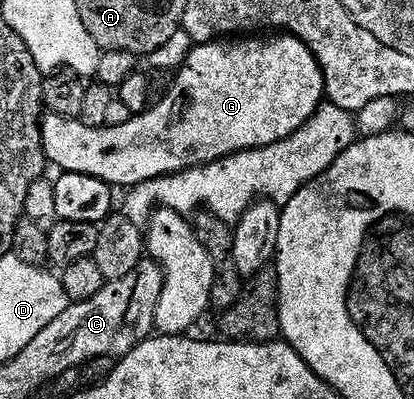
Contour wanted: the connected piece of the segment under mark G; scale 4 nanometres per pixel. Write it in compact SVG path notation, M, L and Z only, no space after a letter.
M270 34L265 38L219 38L206 44L194 44L191 49L182 69L177 69L171 88L145 112L131 116L124 126L89 128L80 118L47 115L42 121L42 149L47 161L62 172L88 174L100 178L105 184L129 190L146 180L199 168L201 164L222 160L234 152L272 146L296 134L296 130L300 130L300 126L304 126L324 102L326 83L312 50L303 40L289 34Z

